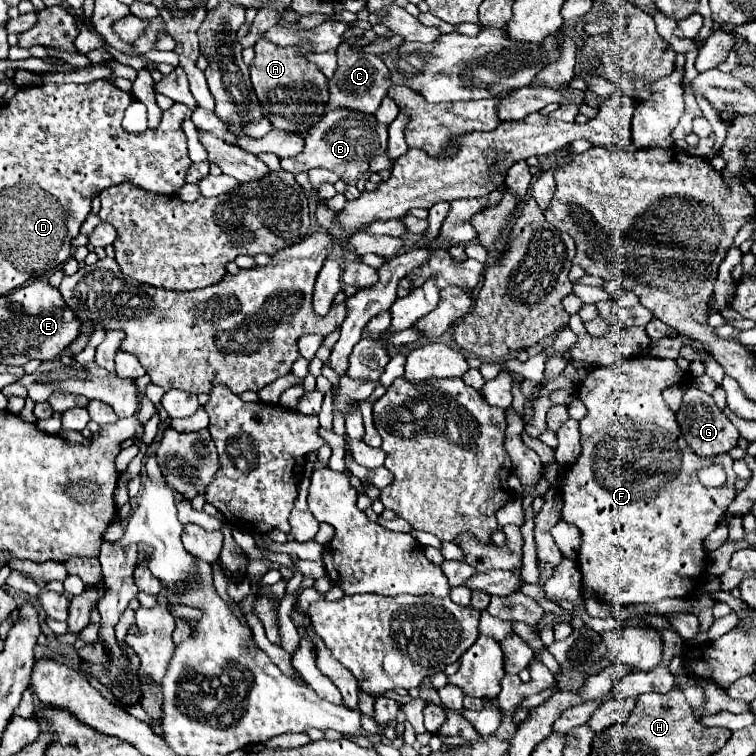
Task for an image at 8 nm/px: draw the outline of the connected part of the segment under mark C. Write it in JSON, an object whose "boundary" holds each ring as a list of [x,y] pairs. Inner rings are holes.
{"boundary":[[[345,43],[337,47],[337,61],[339,67],[335,71],[335,79],[329,81],[329,109],[351,107],[357,111],[375,113],[381,103],[381,97],[385,97],[391,87],[391,73],[385,63],[377,55],[355,51]]]}

